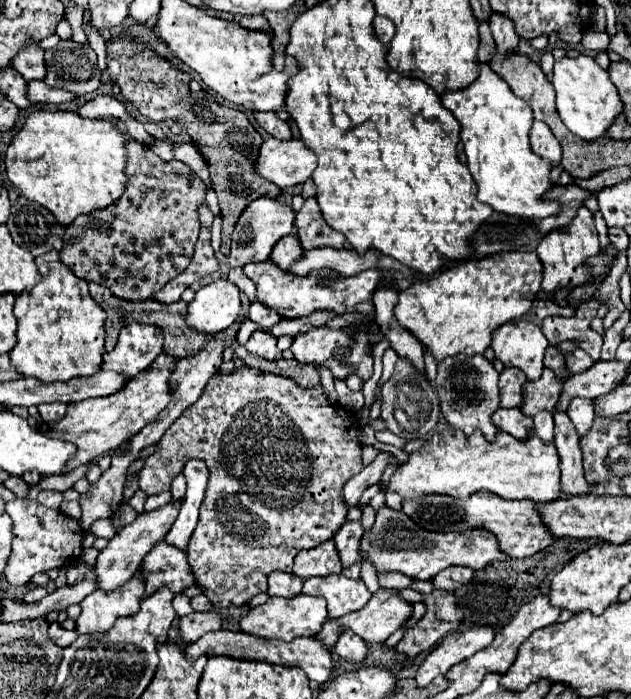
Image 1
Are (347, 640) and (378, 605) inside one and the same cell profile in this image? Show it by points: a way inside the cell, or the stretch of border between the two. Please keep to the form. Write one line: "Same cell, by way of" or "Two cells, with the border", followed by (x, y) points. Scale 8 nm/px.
Two cells, with the border (333, 650), (340, 633), (344, 629), (351, 629), (356, 635), (359, 635), (367, 642)

